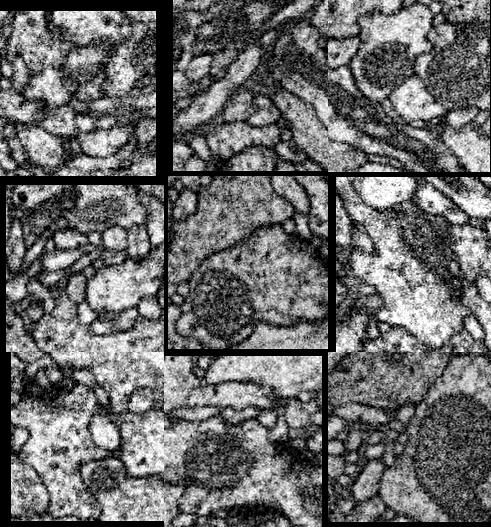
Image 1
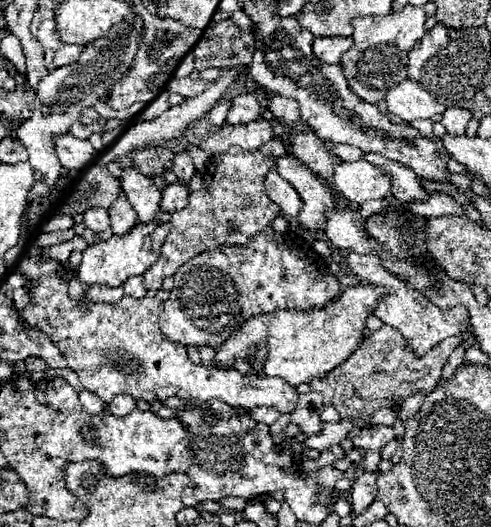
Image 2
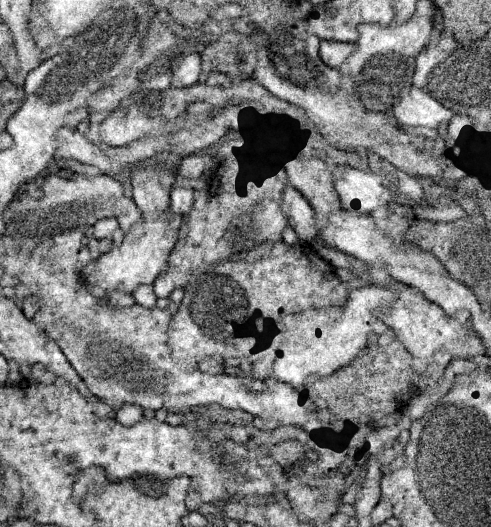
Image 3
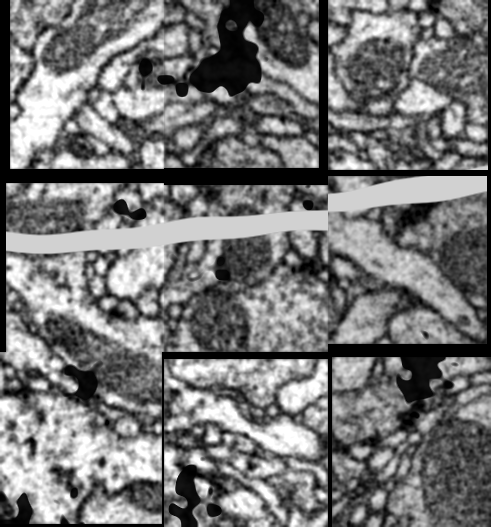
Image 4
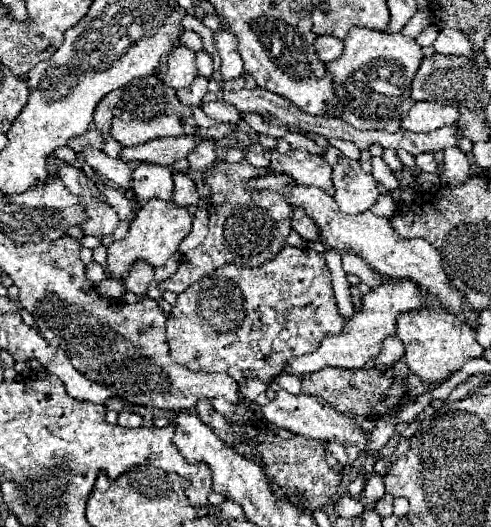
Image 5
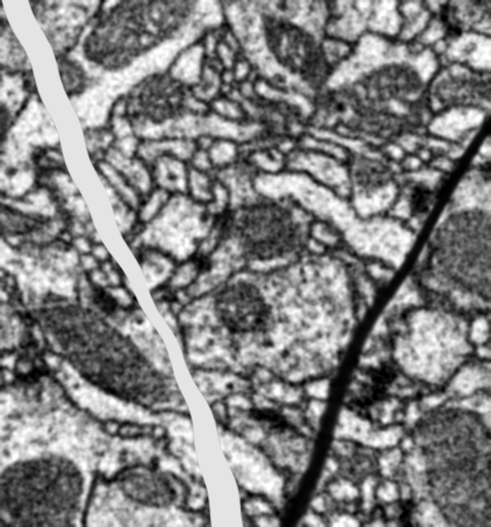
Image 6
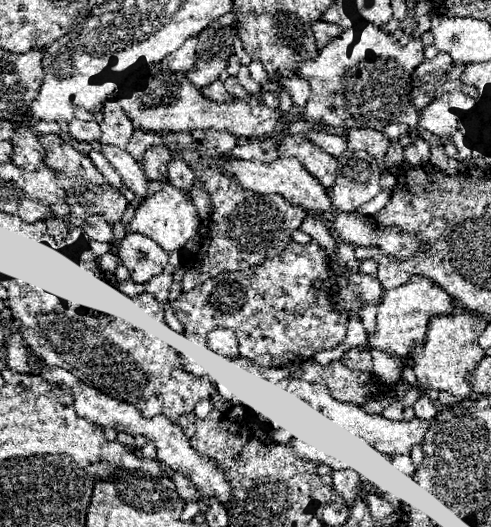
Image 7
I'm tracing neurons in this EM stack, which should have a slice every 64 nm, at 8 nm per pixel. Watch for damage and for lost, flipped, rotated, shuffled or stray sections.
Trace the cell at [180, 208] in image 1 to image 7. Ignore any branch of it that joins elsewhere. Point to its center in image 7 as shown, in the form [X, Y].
[180, 175]

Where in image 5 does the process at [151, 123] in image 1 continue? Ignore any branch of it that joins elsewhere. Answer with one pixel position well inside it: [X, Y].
[193, 96]

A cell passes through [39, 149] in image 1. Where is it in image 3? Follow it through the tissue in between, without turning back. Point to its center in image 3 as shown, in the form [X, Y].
[71, 142]

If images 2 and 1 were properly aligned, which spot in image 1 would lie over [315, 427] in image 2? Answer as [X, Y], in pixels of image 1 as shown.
[312, 433]

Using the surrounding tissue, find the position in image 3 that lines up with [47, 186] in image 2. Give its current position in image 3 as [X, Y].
[33, 173]

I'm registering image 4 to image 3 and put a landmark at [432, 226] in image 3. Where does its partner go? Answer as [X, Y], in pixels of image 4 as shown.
[428, 231]

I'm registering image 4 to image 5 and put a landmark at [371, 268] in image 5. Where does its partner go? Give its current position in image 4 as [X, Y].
[367, 274]

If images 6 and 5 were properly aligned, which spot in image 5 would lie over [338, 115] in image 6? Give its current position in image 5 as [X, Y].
[324, 112]

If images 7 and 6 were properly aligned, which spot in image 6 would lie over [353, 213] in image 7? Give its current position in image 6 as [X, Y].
[368, 223]

